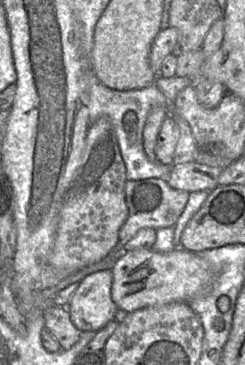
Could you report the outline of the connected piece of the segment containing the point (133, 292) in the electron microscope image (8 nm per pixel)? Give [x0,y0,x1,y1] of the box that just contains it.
[112,248,210,312]

